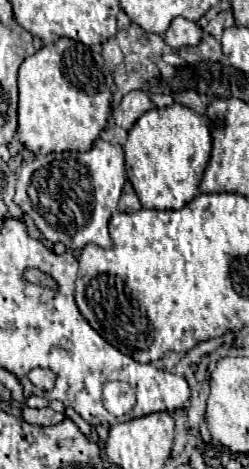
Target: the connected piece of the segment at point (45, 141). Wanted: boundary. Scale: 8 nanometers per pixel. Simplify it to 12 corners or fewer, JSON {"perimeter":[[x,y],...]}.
{"perimeter":[[70,38],[18,72],[18,134],[34,154],[86,152],[112,72]]}

